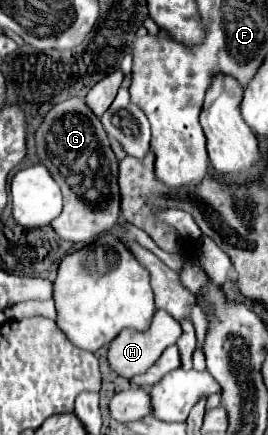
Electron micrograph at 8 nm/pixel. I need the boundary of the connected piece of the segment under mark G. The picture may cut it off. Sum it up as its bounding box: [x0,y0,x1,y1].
[35,98,121,244]

